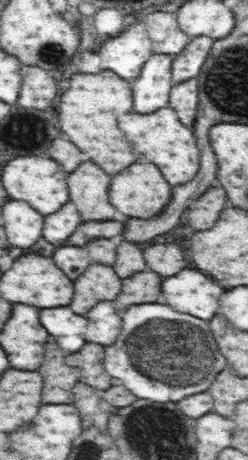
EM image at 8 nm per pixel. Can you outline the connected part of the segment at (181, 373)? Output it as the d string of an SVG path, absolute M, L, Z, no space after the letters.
M163 300L131 305L120 312L122 329L111 346L105 347L104 369L137 399L179 402L191 394L205 393L217 374L227 368L209 322L175 312Z

